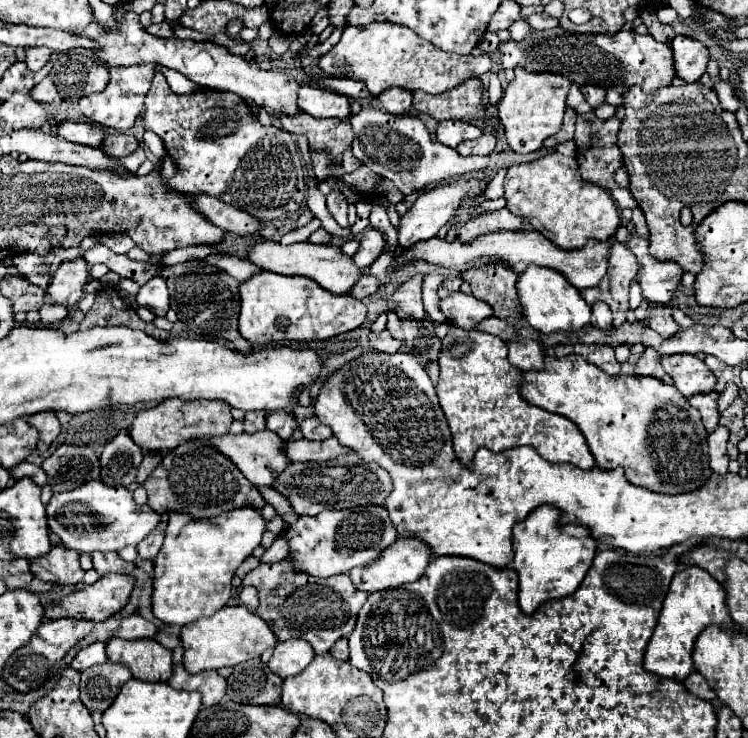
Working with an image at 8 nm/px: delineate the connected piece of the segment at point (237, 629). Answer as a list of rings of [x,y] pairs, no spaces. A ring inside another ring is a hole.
[[[224,606],[214,616],[186,624],[180,638],[184,648],[184,666],[190,674],[218,670],[222,666],[236,666],[244,660],[258,658],[266,648],[272,648],[278,642],[270,626],[246,606]]]

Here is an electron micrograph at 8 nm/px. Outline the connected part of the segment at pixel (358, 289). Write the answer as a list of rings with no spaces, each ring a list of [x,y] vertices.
[[[366,274],[362,280],[358,280],[358,282],[356,282],[356,286],[352,288],[352,292],[350,292],[350,294],[352,294],[354,298],[360,298],[360,300],[362,300],[364,296],[368,296],[368,294],[376,292],[380,286],[382,286],[382,284],[380,284],[380,280],[378,280],[376,276]]]

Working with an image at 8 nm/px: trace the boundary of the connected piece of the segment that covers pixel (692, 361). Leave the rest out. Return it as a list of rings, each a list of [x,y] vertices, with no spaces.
[[[690,354],[664,356],[662,366],[672,376],[674,386],[682,392],[684,398],[692,398],[694,394],[708,394],[716,386],[716,376],[696,356]]]

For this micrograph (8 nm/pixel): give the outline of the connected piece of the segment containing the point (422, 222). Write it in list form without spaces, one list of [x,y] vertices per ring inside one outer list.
[[[460,178],[460,180],[452,182],[452,184],[442,184],[442,186],[436,186],[436,188],[428,190],[428,192],[422,192],[420,198],[414,202],[414,206],[400,218],[400,226],[398,226],[398,244],[400,244],[400,248],[408,248],[414,242],[434,238],[436,232],[454,216],[460,202],[464,198],[472,196],[472,194],[480,194],[484,186],[486,186],[484,180],[478,180],[478,178],[464,180],[464,178]]]

